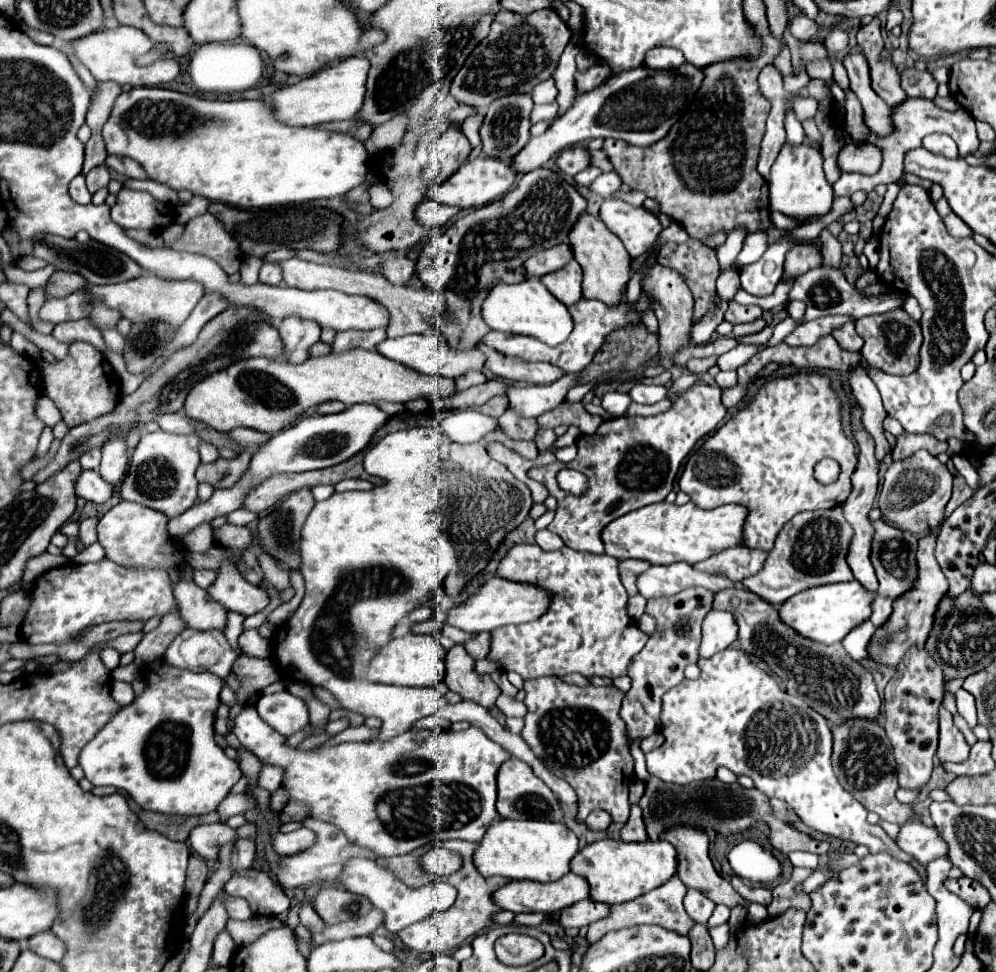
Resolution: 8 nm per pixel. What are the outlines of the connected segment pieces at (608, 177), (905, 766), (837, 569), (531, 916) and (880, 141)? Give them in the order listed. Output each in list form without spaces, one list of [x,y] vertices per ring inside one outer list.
[[[609,171],[609,173],[603,173],[603,175],[599,175],[597,177],[597,181],[595,183],[591,183],[591,191],[595,191],[595,193],[599,193],[599,195],[603,195],[603,197],[609,197],[611,193],[615,193],[619,187],[623,185],[623,179],[621,179],[621,175],[617,173],[617,171]]]
[[[927,651],[907,653],[897,665],[893,679],[885,687],[885,731],[897,759],[897,775],[901,789],[923,789],[933,771],[933,755],[937,751],[937,719],[943,701],[943,673],[931,661]]]
[[[839,507],[799,513],[781,529],[775,547],[771,549],[771,559],[767,559],[765,567],[757,575],[745,577],[743,585],[751,593],[763,597],[767,603],[781,605],[783,601],[787,601],[789,597],[793,597],[803,589],[815,585],[851,581],[853,573],[845,561],[851,537],[853,537],[851,527],[847,527],[847,521],[843,519]]]
[[[521,913],[521,915],[515,915],[515,923],[529,925],[529,927],[541,925],[543,919],[545,919],[545,915],[539,915],[539,913]]]
[[[907,97],[903,103],[899,103],[897,107],[891,109],[891,123],[893,123],[893,133],[889,133],[887,137],[881,137],[877,133],[873,133],[869,129],[869,137],[867,143],[875,145],[881,149],[883,155],[883,163],[881,169],[875,175],[863,175],[863,173],[843,173],[841,179],[835,185],[835,195],[853,195],[855,191],[863,189],[863,191],[873,191],[879,183],[895,183],[901,175],[903,175],[903,159],[905,153],[911,149],[921,147],[921,141],[928,133],[947,133],[953,137],[953,141],[957,143],[959,159],[965,159],[967,155],[973,155],[979,149],[979,137],[975,131],[975,119],[969,117],[967,111],[963,111],[961,107],[953,113],[939,109],[933,101],[923,99],[923,97]]]

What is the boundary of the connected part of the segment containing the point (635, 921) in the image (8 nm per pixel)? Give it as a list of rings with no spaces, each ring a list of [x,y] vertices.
[[[675,875],[675,877],[671,877],[671,881],[667,881],[667,885],[661,885],[657,889],[633,899],[633,901],[627,901],[627,903],[621,903],[621,905],[611,905],[609,915],[605,919],[589,925],[587,939],[589,939],[589,943],[595,943],[609,931],[623,929],[623,927],[633,927],[633,925],[645,925],[645,923],[657,923],[657,925],[663,925],[667,929],[675,929],[677,933],[687,935],[687,929],[691,929],[693,921],[687,917],[687,911],[683,907],[683,897],[685,897],[685,885]]]

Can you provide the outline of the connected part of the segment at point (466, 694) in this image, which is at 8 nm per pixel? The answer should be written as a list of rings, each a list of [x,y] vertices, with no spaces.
[[[455,645],[451,651],[447,651],[445,683],[451,691],[459,693],[461,699],[475,701],[487,709],[493,709],[501,691],[489,675],[477,675],[473,663],[475,659],[465,653],[463,645]]]

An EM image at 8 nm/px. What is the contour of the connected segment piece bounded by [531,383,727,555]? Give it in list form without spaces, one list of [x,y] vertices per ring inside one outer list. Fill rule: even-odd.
[[[697,383],[683,391],[667,413],[653,417],[615,417],[603,421],[593,435],[581,435],[577,439],[579,453],[573,461],[557,461],[553,465],[531,469],[531,477],[545,483],[549,493],[557,499],[557,513],[553,525],[547,529],[561,535],[565,545],[571,549],[593,555],[605,553],[601,541],[603,527],[619,515],[665,501],[667,493],[673,489],[681,461],[703,435],[717,429],[725,413],[727,407],[721,401],[721,389],[717,385]],[[565,467],[587,477],[587,491],[583,495],[567,493],[557,485],[555,475]]]

